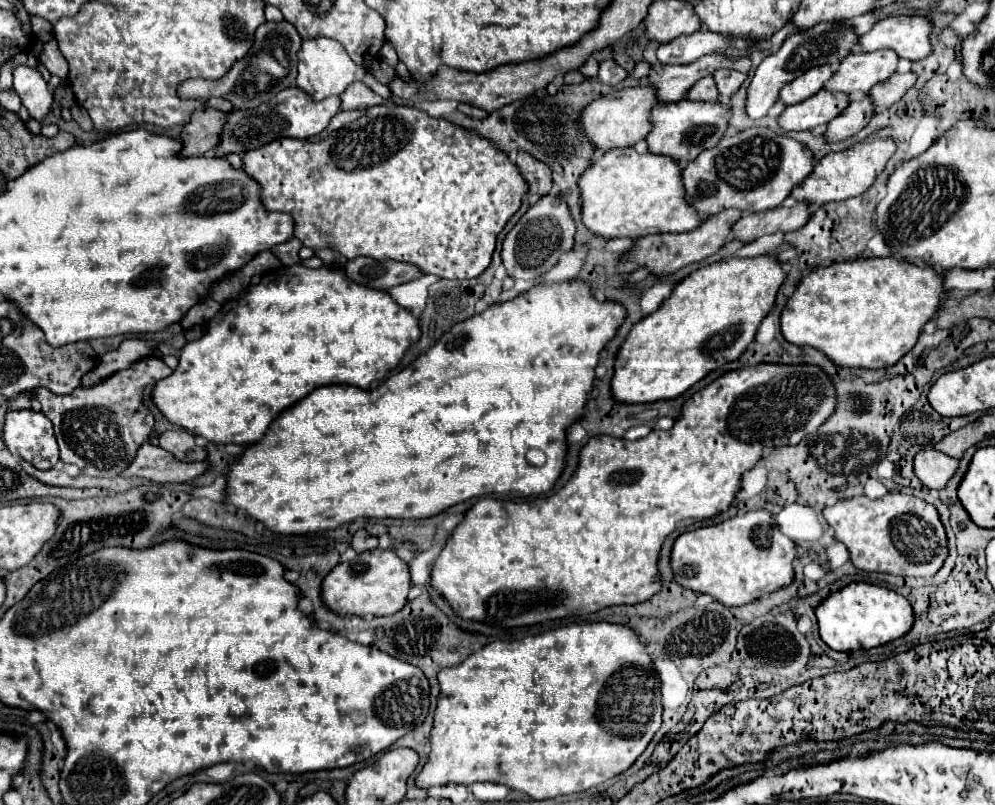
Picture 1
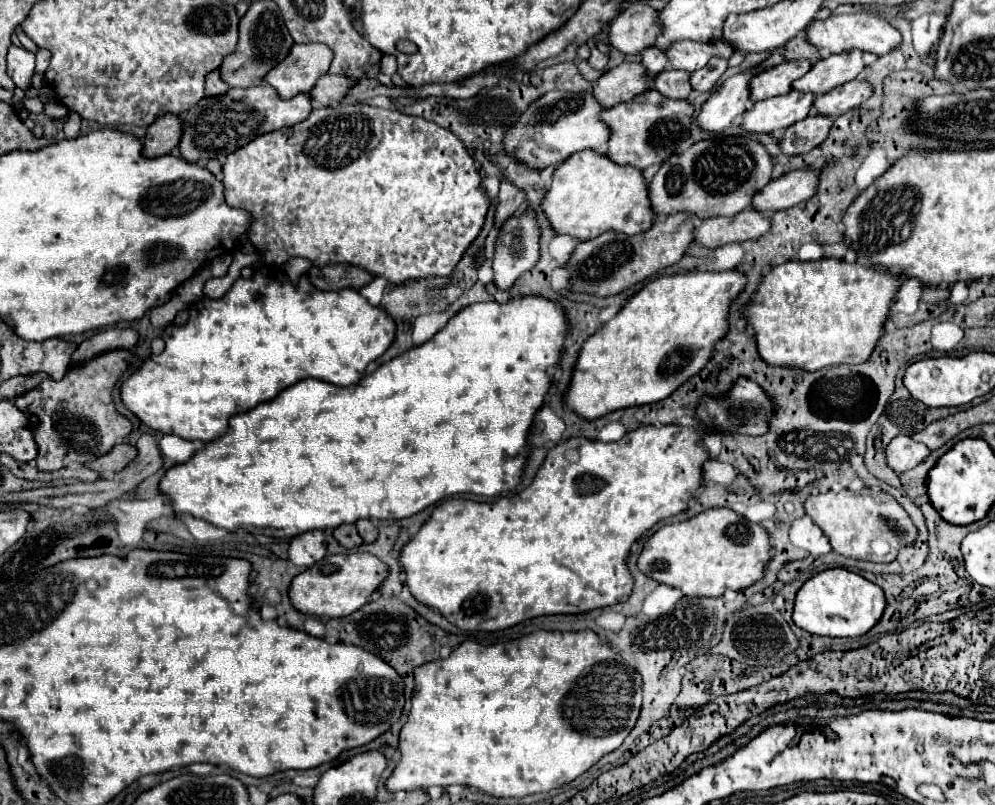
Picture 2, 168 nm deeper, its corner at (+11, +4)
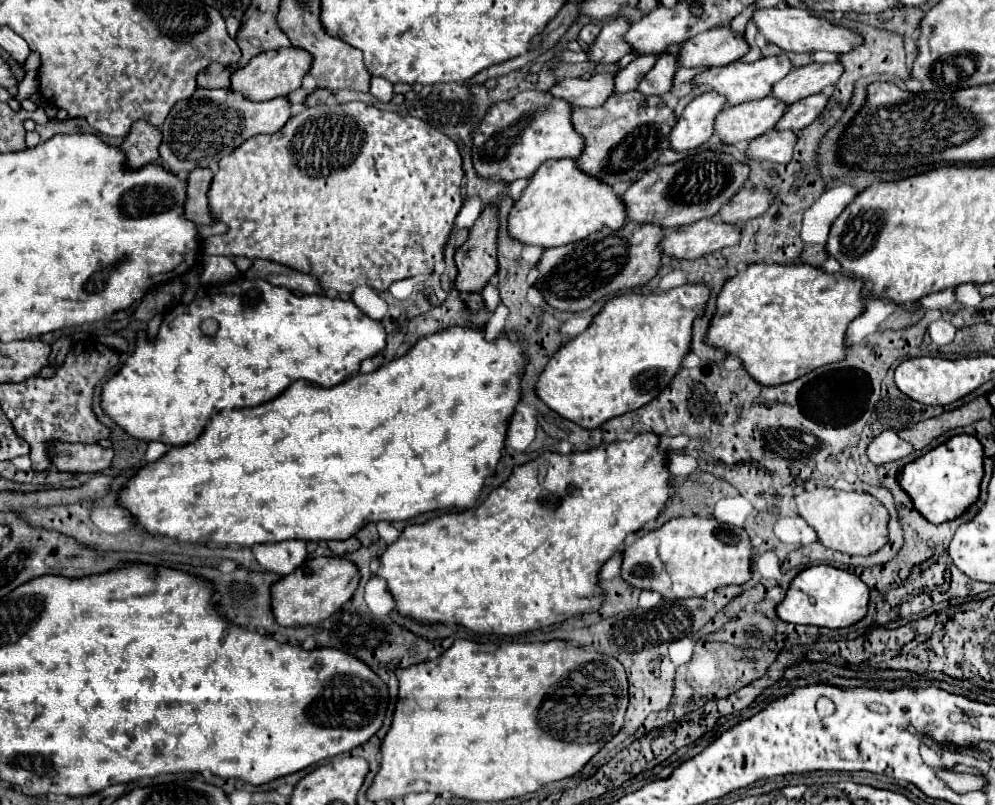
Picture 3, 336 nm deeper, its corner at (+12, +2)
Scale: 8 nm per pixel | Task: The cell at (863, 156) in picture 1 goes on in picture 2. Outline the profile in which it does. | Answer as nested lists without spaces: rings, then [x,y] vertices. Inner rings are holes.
[[[797,169],[773,179],[757,197],[753,197],[751,209],[769,215],[807,201],[817,189],[817,173],[817,169]]]

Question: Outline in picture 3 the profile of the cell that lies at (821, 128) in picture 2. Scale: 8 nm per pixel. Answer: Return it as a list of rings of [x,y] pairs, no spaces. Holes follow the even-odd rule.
[[[768,131],[754,139],[746,151],[748,159],[772,161],[772,163],[788,163],[792,159],[792,151],[796,147],[798,133],[796,131]]]

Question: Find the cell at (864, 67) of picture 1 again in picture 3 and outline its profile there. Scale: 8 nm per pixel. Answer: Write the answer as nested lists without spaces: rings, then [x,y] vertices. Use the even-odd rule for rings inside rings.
[[[810,63],[806,67],[798,67],[788,73],[776,87],[772,87],[772,95],[784,103],[796,103],[808,95],[816,95],[828,87],[832,87],[844,73],[842,63]]]

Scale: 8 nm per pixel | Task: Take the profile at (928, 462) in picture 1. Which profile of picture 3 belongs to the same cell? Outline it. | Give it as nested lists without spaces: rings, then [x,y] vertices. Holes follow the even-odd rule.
[[[884,431],[868,445],[868,459],[874,465],[886,465],[886,463],[894,463],[902,457],[908,457],[912,451],[914,451],[914,447],[910,443],[906,443],[904,439],[900,439],[894,431]]]

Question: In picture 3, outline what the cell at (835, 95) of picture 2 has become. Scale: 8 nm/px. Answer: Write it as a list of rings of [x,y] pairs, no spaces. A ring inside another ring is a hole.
[[[816,93],[816,95],[810,95],[808,99],[800,99],[800,101],[792,103],[788,107],[788,111],[784,113],[784,119],[780,119],[780,123],[776,125],[776,129],[800,131],[800,129],[808,127],[822,115],[828,101],[830,101],[830,97],[826,93]]]

